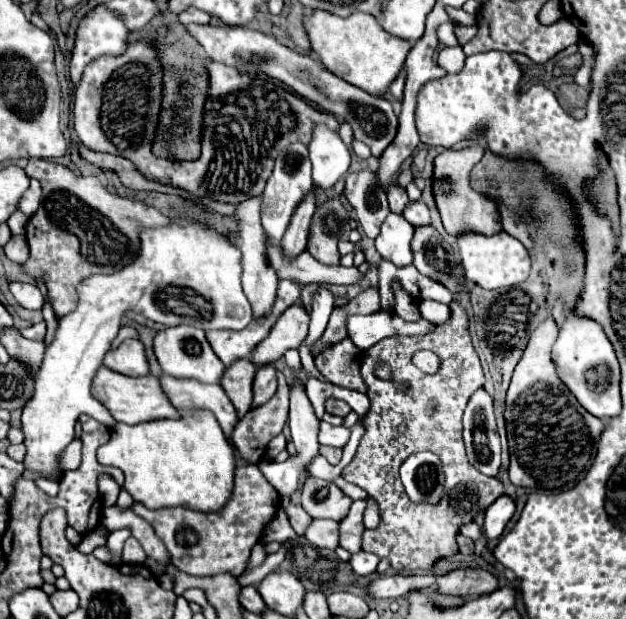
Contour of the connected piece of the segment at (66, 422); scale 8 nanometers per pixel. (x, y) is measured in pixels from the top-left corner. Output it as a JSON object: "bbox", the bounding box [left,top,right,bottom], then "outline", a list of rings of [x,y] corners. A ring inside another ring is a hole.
{"bbox":[22,219,252,477],"outline":[[[174,219],[172,225],[168,227],[158,227],[158,229],[142,229],[140,231],[140,255],[132,265],[126,265],[122,271],[116,271],[112,275],[92,275],[78,287],[78,307],[76,311],[64,315],[60,319],[56,337],[50,347],[46,347],[42,367],[36,377],[36,387],[32,399],[26,403],[22,411],[22,431],[24,431],[24,445],[26,445],[26,455],[24,455],[24,467],[26,471],[38,471],[44,477],[46,475],[62,475],[64,469],[60,467],[62,453],[74,439],[74,423],[76,419],[86,413],[100,421],[106,427],[114,427],[114,417],[106,407],[92,397],[90,393],[90,383],[102,365],[102,359],[110,347],[110,341],[116,337],[120,329],[120,317],[132,309],[136,313],[142,313],[144,317],[174,327],[174,325],[192,325],[200,327],[204,331],[208,329],[230,329],[230,331],[240,331],[252,321],[252,309],[250,303],[242,291],[240,285],[240,275],[242,275],[242,265],[240,265],[240,249],[224,241],[214,229],[206,229],[202,225],[184,221],[184,219]]]}

